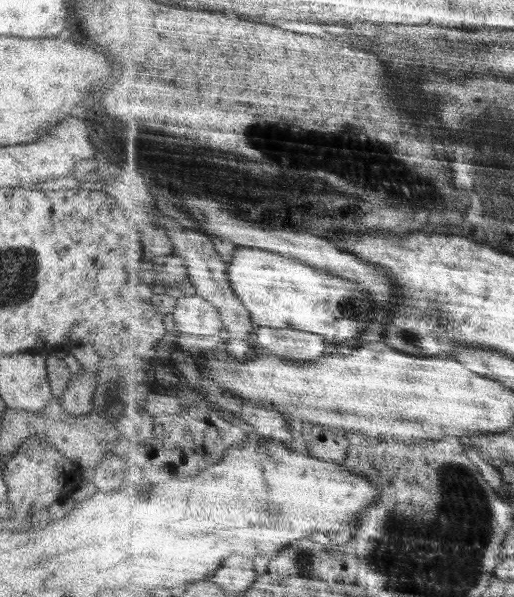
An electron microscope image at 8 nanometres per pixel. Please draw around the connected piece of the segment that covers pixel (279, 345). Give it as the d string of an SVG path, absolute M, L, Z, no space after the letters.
M261 326L255 334L255 345L268 348L271 353L277 354L285 360L294 362L311 362L324 358L331 353L329 347L334 347L324 335L319 335L309 331L303 331L297 328L277 329Z

